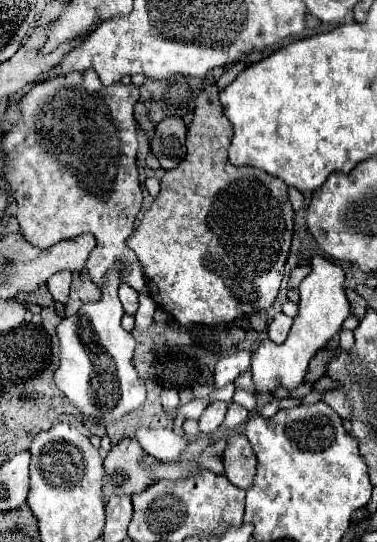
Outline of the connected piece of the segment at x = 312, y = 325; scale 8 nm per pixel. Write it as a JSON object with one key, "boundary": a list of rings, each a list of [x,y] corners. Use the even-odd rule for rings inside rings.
{"boundary":[[[317,253],[313,255],[311,273],[301,281],[299,287],[301,301],[291,333],[283,343],[273,343],[271,339],[263,339],[257,351],[253,353],[251,369],[253,369],[253,381],[257,391],[273,393],[279,385],[283,385],[285,389],[295,389],[303,383],[307,365],[313,359],[313,355],[319,349],[323,349],[333,339],[335,333],[341,331],[343,321],[351,315],[343,281],[345,281],[345,271],[337,263],[327,261]]]}

